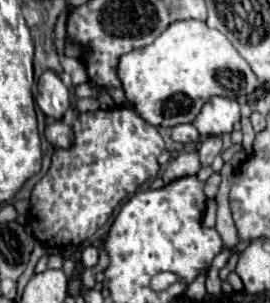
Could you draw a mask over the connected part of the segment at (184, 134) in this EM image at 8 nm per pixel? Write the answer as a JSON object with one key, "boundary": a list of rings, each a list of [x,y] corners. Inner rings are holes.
{"boundary":[[[179,124],[179,126],[173,128],[171,138],[175,142],[197,142],[201,136],[199,136],[199,132],[193,124]]]}

